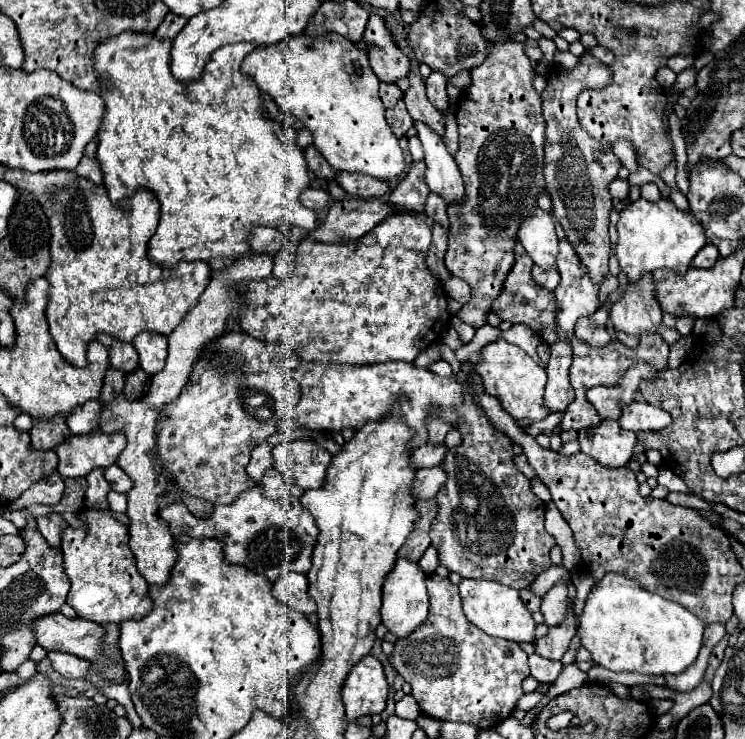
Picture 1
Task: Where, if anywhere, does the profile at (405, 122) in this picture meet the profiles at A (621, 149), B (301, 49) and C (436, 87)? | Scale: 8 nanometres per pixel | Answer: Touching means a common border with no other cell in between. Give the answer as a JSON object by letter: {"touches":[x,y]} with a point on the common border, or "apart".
{"A":"apart","B":{"touches":[389,124]},"C":"apart"}

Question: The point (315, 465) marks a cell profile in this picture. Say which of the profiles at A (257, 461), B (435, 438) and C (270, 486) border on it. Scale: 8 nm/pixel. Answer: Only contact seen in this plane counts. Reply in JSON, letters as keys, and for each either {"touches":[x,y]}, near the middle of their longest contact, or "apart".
{"A":{"touches":[272,456]},"B":"apart","C":{"touches":[283,474]}}

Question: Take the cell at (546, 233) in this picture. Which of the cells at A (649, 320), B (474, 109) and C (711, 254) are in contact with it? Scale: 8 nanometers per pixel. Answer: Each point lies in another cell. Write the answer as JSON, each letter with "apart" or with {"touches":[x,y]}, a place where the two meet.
{"A":"apart","B":{"touches":[522,222]},"C":"apart"}

